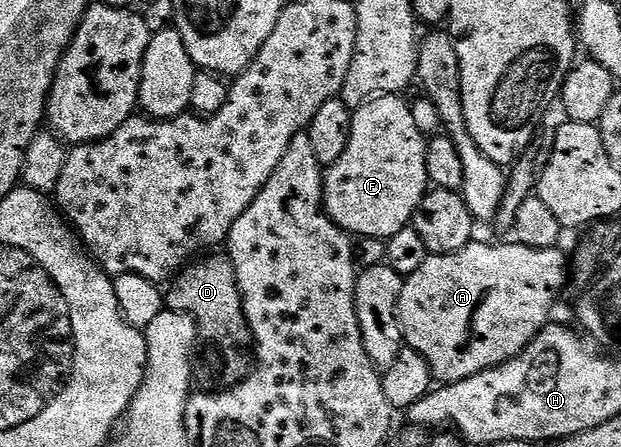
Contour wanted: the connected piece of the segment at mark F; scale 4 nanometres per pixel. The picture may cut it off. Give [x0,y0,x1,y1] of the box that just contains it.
[324,94,430,242]

